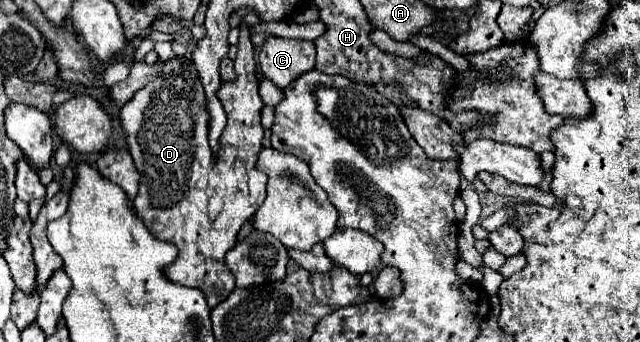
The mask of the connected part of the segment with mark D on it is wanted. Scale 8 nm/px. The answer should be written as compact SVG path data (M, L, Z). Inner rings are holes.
M243 22L239 26L238 51L234 60L236 78L233 82L221 84L223 108L228 119L219 140L217 158L213 158L207 140L209 112L205 106L205 90L201 86L201 78L197 74L197 68L193 66L193 60L185 56L175 56L165 62L159 60L161 74L157 74L157 78L137 90L137 94L121 108L121 126L125 132L125 140L133 162L141 174L139 194L133 200L133 208L159 240L173 242L179 248L177 260L169 268L165 268L167 278L205 292L207 304L211 308L223 302L233 292L235 278L225 266L225 254L237 244L239 228L257 212L257 208L265 200L267 176L255 168L257 154L263 148L261 140L265 130L261 126L261 106L265 104L259 96L255 46L251 42L251 34L251 26Z

